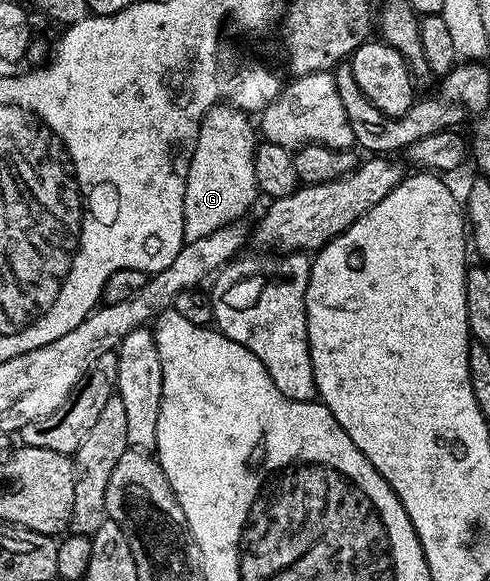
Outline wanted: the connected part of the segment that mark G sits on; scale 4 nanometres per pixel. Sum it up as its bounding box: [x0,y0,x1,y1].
[183,103,259,241]

